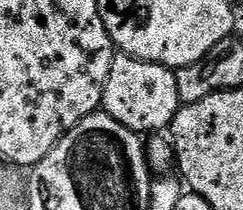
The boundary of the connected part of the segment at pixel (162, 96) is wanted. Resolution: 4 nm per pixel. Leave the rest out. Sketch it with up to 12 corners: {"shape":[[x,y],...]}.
{"shape":[[117,53],[103,113],[141,136],[171,127],[176,71]]}

